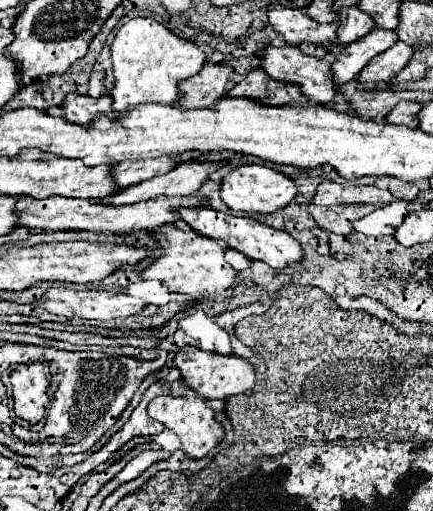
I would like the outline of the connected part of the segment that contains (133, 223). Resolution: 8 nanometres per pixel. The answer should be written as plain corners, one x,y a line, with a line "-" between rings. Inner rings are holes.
29,195
17,199
17,221
23,227
37,227
37,229
51,229
51,231
63,231
63,229
75,229
75,231
95,231
95,233
121,233
121,231
153,231
155,227
163,223
175,223
179,217
179,207
199,207
203,205
203,199
199,197
181,197
181,199
151,199
141,201
135,205
103,205
91,199
65,199
51,195
49,199
33,199

